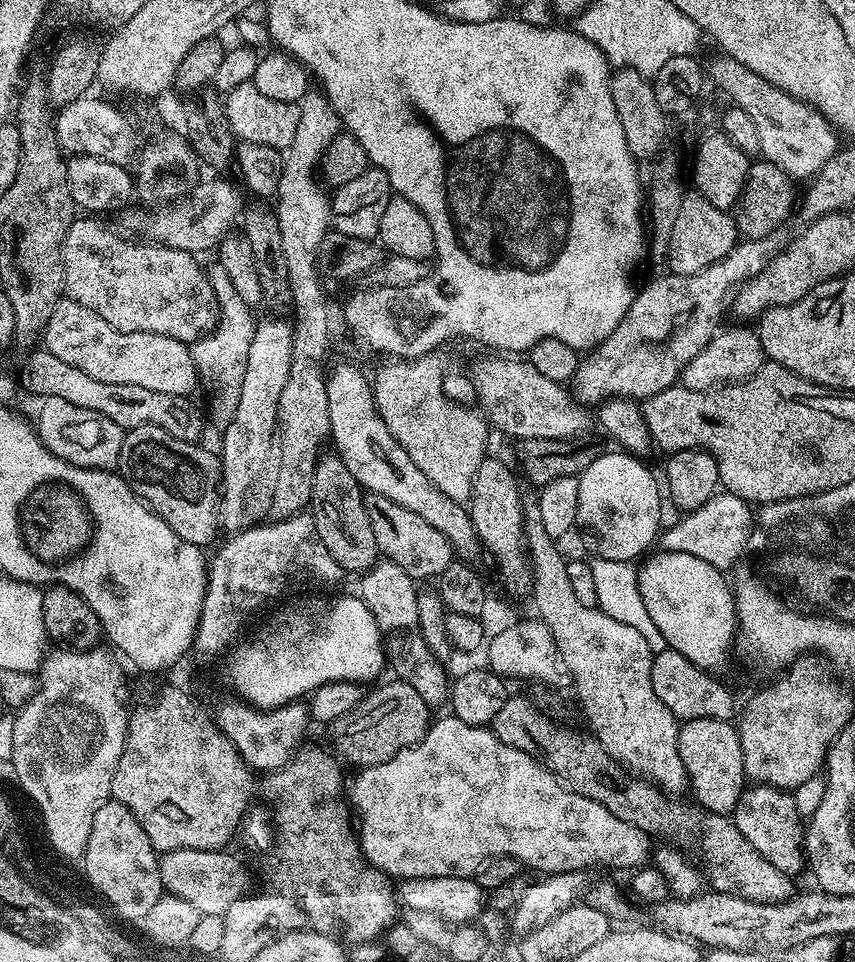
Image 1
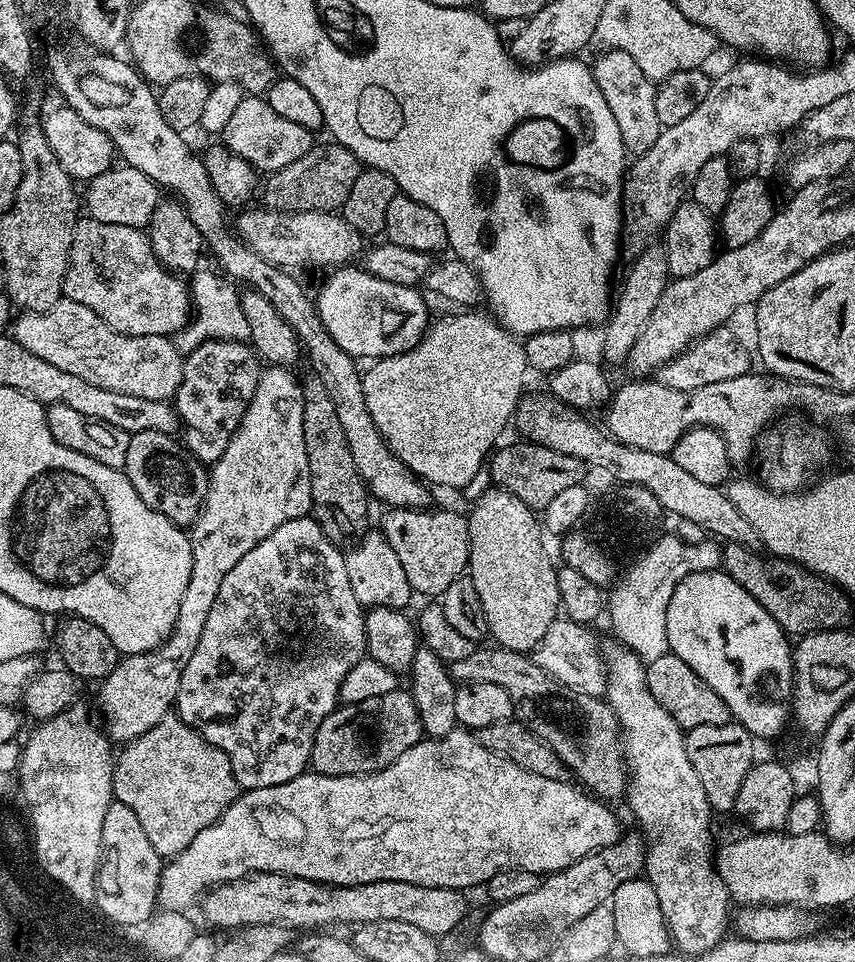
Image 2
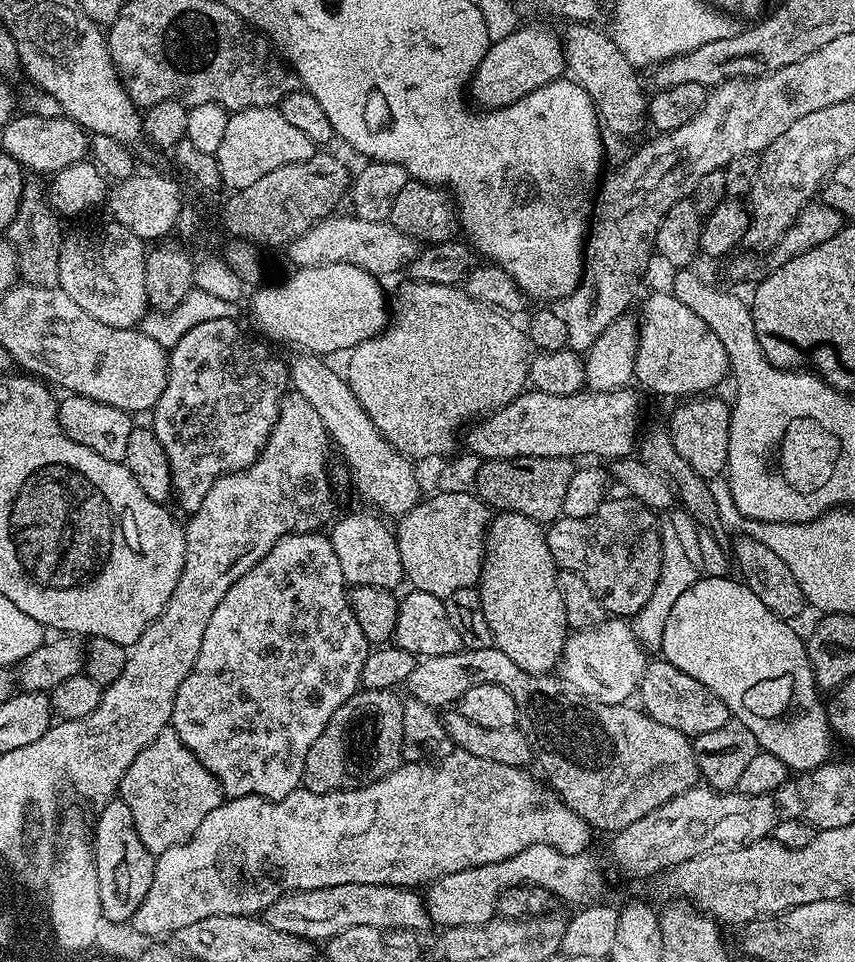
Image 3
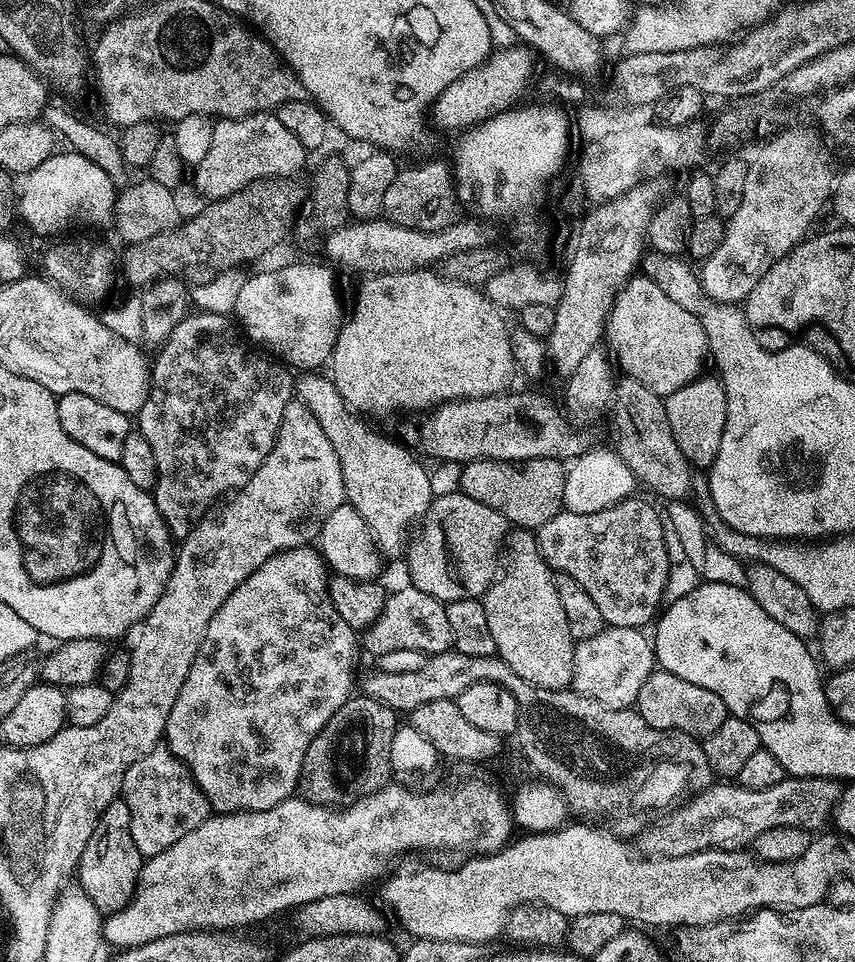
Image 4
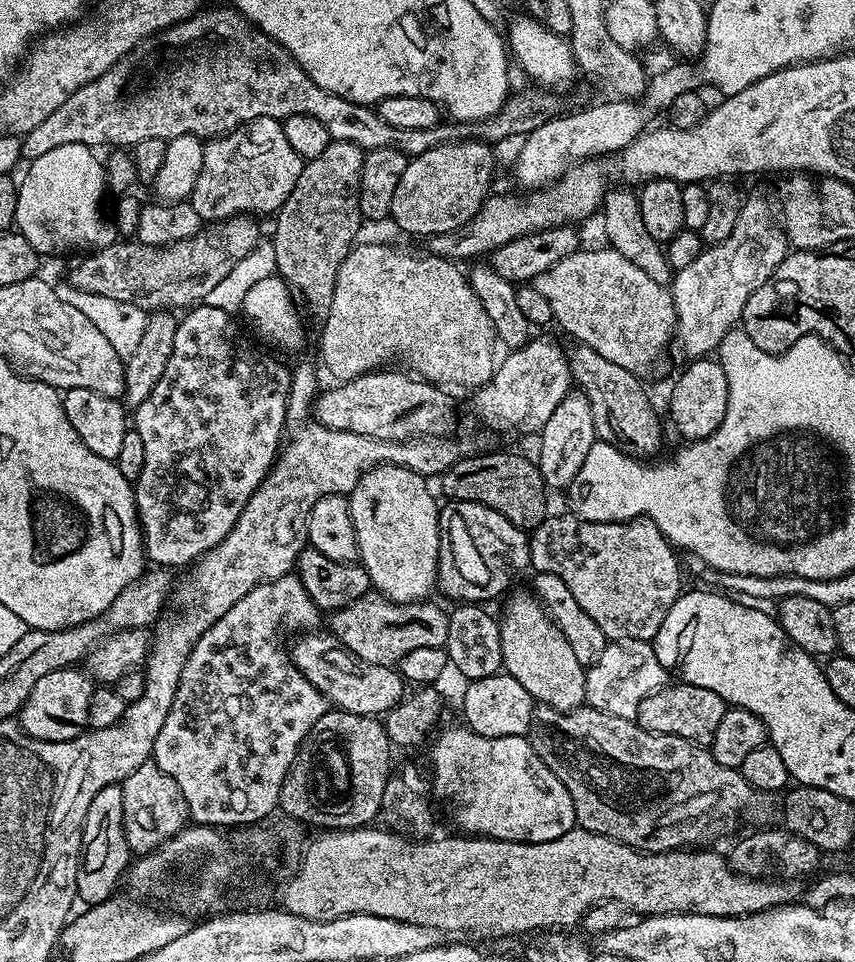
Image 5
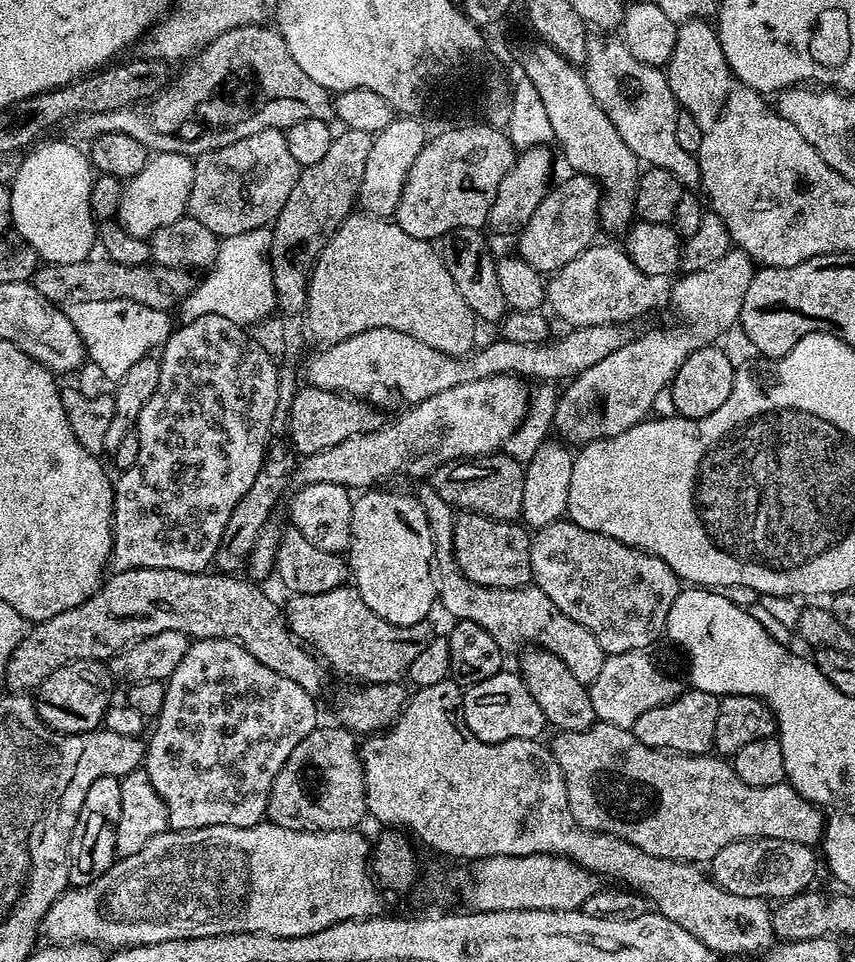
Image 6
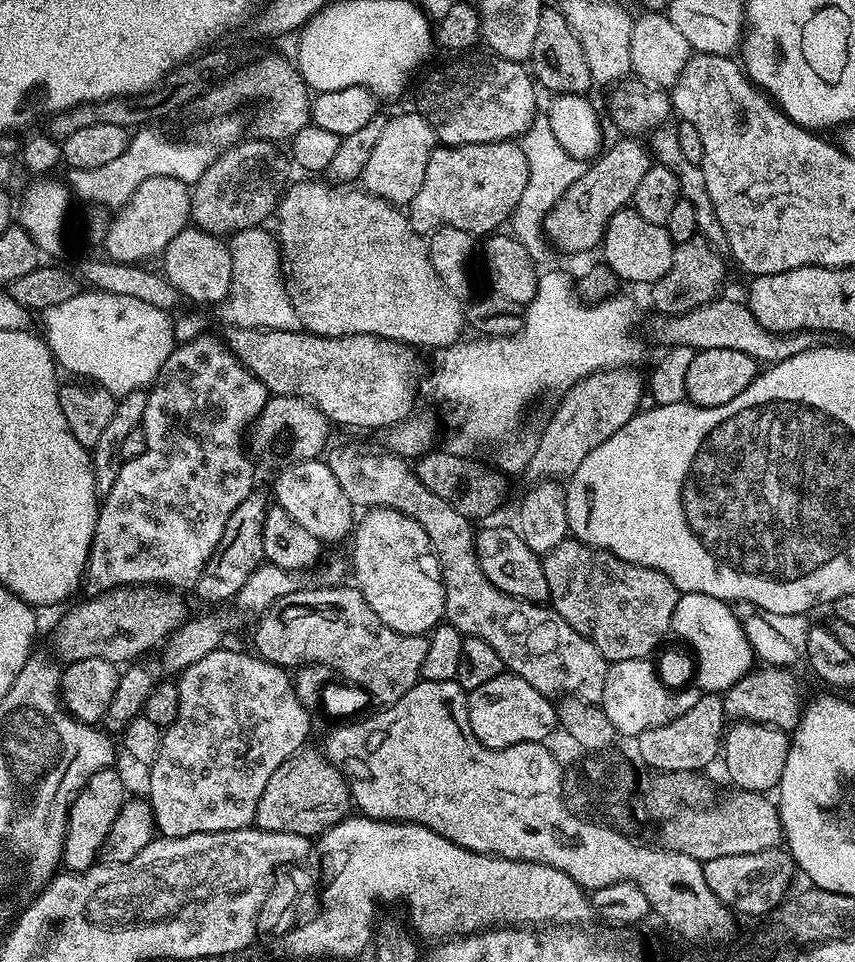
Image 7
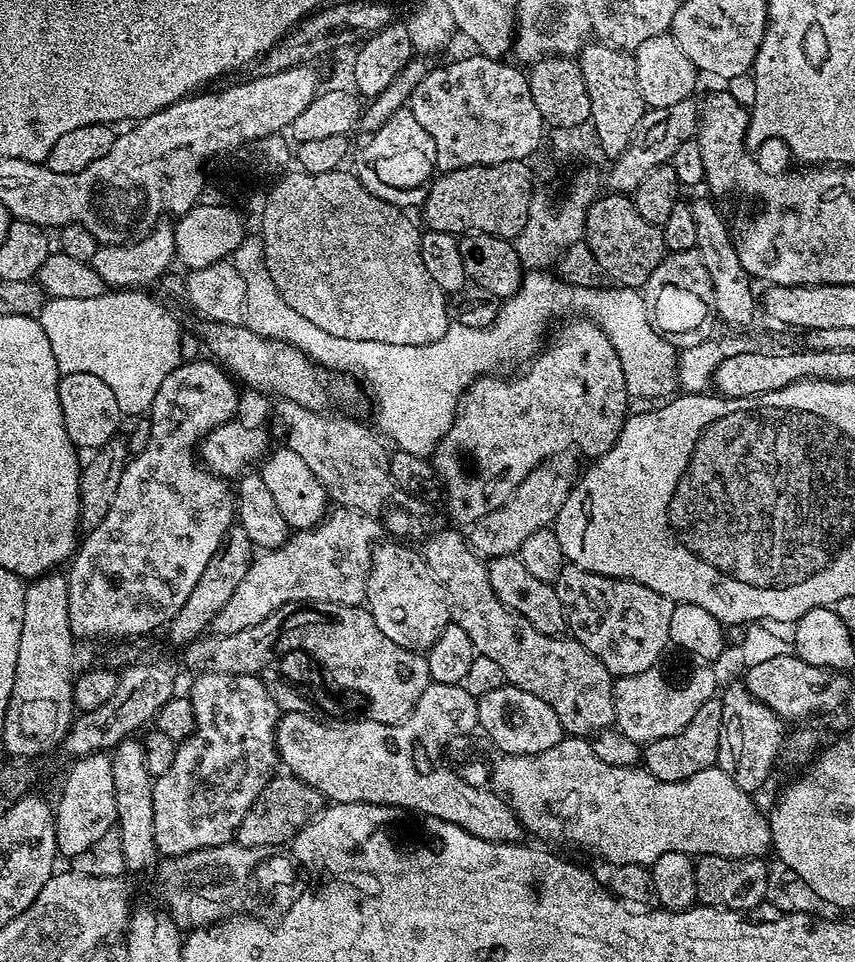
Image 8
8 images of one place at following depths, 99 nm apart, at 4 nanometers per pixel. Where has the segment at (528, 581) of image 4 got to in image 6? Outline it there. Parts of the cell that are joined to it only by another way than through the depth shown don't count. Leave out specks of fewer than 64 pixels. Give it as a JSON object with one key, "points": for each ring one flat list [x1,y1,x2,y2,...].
{"points":[[539,646,529,647,520,658,518,675,524,679,526,690,534,694,534,702,542,706,544,719,551,727,553,724,560,732,581,732,597,723,594,706,588,697,588,688,582,682,578,682,574,674,570,674,562,658]]}

